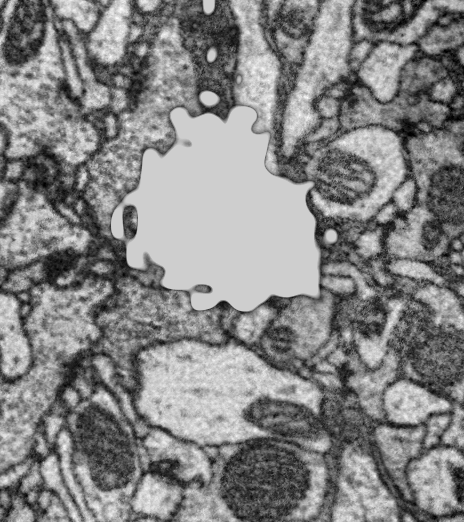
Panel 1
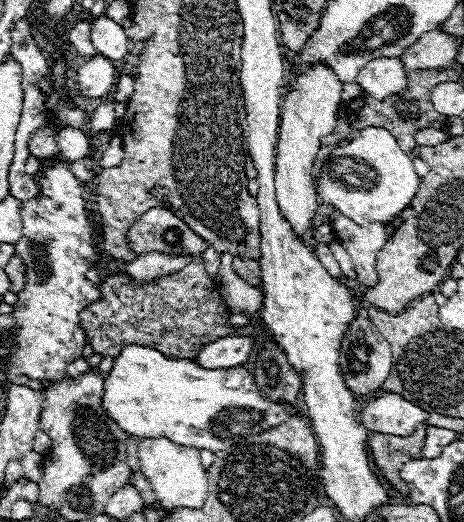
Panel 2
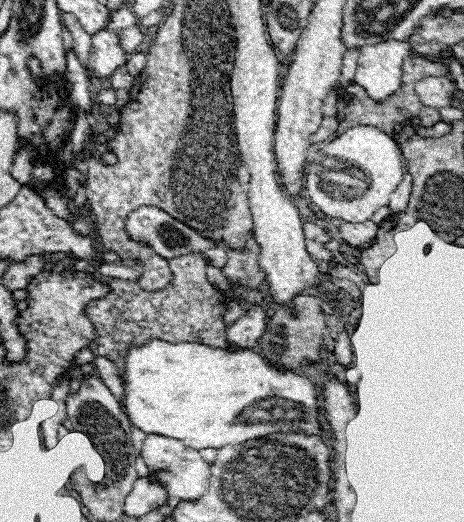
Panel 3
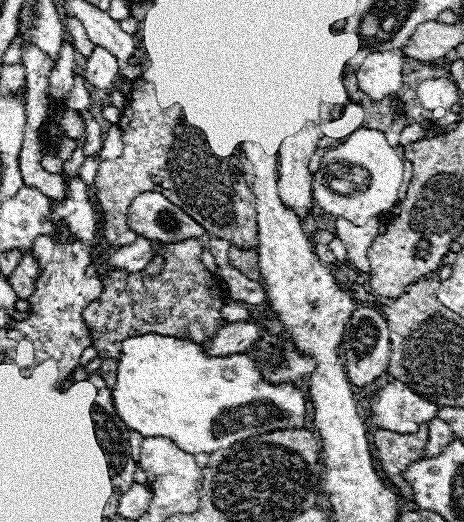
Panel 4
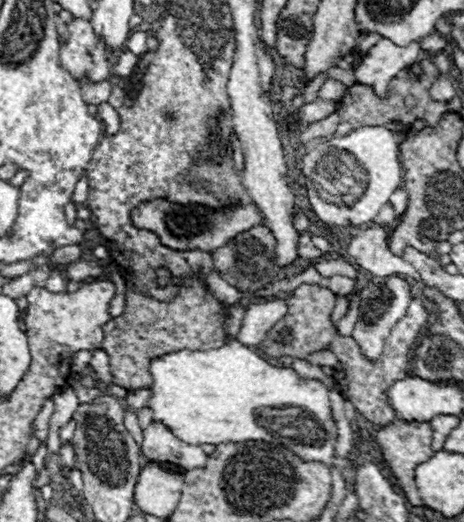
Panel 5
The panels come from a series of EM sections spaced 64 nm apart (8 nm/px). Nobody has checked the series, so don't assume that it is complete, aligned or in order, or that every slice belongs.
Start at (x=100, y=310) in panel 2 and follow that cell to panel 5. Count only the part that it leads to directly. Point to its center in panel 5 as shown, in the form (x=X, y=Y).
(x=151, y=329)

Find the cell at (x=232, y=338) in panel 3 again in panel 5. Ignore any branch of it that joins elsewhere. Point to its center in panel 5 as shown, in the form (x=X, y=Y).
(x=258, y=319)

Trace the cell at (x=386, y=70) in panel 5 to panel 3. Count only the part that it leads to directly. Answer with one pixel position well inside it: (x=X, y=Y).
(x=379, y=72)

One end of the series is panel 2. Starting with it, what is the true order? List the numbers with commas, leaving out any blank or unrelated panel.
2, 4, 3, 1, 5

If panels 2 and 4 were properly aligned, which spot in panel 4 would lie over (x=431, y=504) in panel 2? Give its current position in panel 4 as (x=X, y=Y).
(x=433, y=508)

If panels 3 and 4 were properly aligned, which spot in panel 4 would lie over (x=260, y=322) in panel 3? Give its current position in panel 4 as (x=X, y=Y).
(x=258, y=322)

